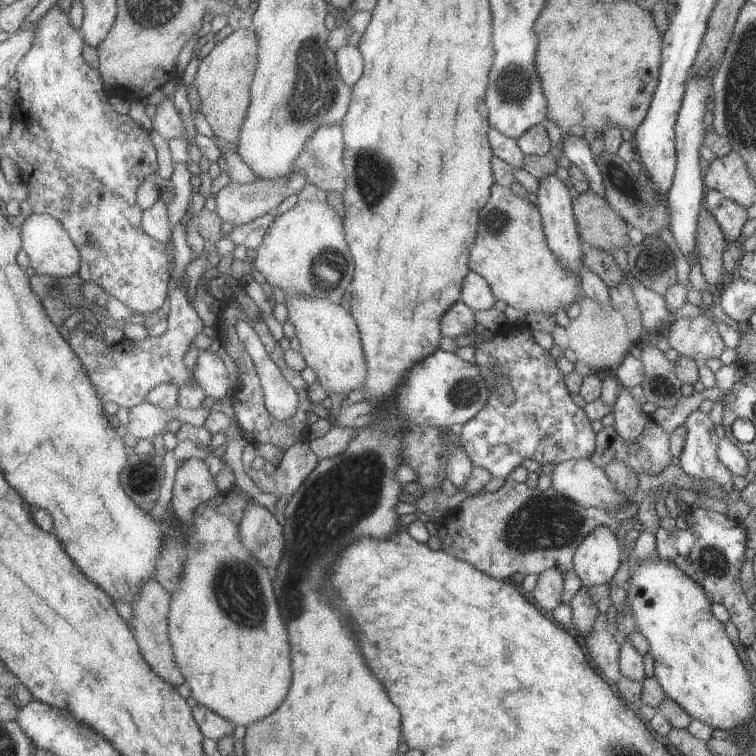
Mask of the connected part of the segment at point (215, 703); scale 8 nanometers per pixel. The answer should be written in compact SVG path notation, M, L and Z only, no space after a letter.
M209 501L203 502L198 509L195 510L195 525L187 539L188 561L180 580L179 588L172 594L172 612L170 613L170 634L172 638L174 654L176 662L184 672L186 682L190 686L191 696L201 705L208 706L211 710L224 716L227 720L234 722L237 726L249 727L255 722L267 718L269 714L273 714L283 700L289 694L289 688L293 684L293 664L291 664L291 642L289 642L289 630L287 624L283 620L281 614L281 606L277 600L275 582L271 580L273 573L265 568L256 559L250 550L242 543L240 537L240 525L235 524L231 518L227 518L225 514L221 514L215 509L215 504Z

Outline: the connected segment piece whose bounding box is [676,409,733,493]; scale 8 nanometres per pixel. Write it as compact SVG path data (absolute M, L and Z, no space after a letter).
M698 409L687 416L685 442L677 463L681 470L691 478L713 481L726 493L733 488L732 473L717 459L719 438L708 414Z

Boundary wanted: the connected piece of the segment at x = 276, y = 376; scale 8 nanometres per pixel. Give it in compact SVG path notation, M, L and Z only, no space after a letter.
M239 320L239 339L253 358L265 392L265 404L277 420L290 420L297 415L301 403L299 392L286 380L281 368L269 355L259 332L247 322Z

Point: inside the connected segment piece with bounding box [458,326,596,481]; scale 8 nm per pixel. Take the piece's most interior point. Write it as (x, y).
(542, 423)

